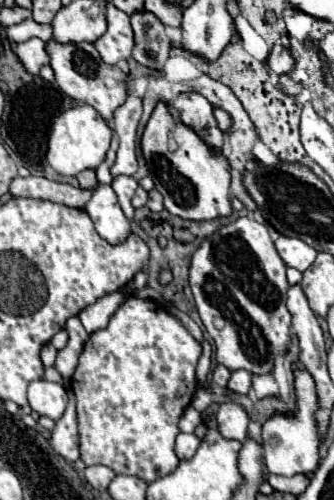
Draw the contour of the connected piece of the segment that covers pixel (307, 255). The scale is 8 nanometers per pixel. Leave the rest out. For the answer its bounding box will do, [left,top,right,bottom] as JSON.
[275,235,317,271]

